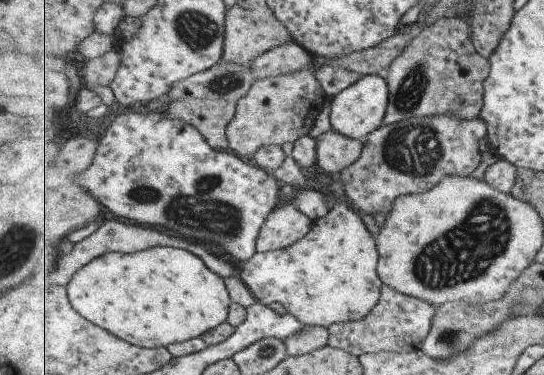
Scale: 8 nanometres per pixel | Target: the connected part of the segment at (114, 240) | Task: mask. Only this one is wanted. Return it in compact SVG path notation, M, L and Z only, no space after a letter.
M115 218L114 220L105 221L105 223L96 230L88 238L76 243L70 247L66 247L63 250L62 255L59 257L59 261L55 266L55 269L51 271L40 270L34 272L30 279L27 281L30 285L55 285L56 287L68 287L70 281L74 278L74 275L84 268L86 264L99 256L106 253L139 253L146 249L152 249L153 247L171 247L178 249L186 249L195 255L198 255L206 266L215 273L218 273L222 278L229 279L236 274L239 274L242 266L236 266L234 262L224 260L220 256L215 256L212 252L206 250L206 244L191 241L183 236L172 236L168 232L162 232L158 228L152 228L152 226L140 226L140 224L130 224L130 222L123 222L122 219Z

